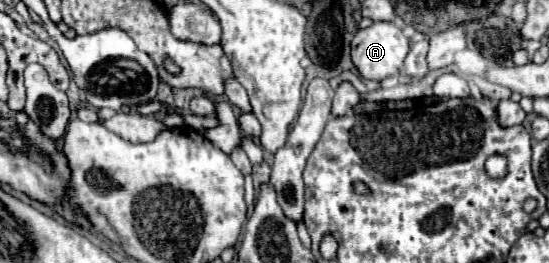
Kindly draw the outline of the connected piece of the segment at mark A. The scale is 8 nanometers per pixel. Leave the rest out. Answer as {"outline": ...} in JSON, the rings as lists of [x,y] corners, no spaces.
{"outline":[[[387,21],[387,23],[373,23],[367,29],[359,29],[357,35],[351,41],[351,59],[357,67],[357,71],[361,73],[363,79],[371,79],[371,81],[381,81],[385,77],[393,77],[401,71],[405,55],[409,51],[409,39],[403,35],[403,31]]]}

